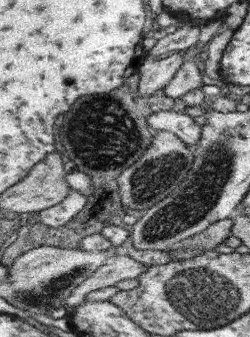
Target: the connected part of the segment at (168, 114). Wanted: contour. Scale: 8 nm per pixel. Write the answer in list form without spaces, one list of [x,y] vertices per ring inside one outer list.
[[[157,111],[146,118],[146,125],[153,133],[164,130],[174,134],[187,147],[194,147],[200,135],[200,126],[182,111]]]

